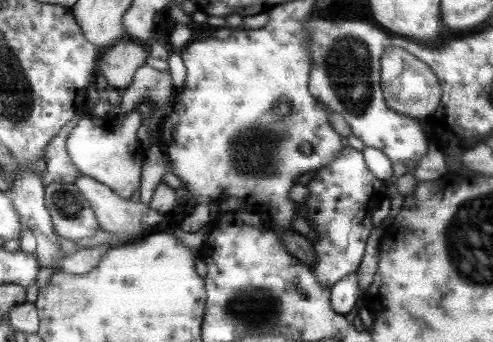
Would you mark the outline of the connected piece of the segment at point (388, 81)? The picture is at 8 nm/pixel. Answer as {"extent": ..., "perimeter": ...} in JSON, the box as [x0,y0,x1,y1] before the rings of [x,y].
{"extent":[381,47,443,122],"perimeter":[[[386,47],[381,59],[381,85],[384,87],[386,106],[420,122],[426,122],[436,112],[443,94],[434,71],[400,47]]]}

